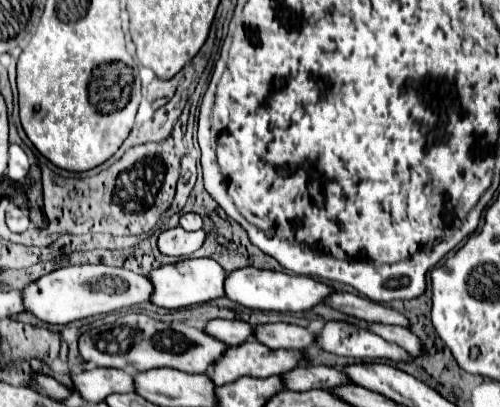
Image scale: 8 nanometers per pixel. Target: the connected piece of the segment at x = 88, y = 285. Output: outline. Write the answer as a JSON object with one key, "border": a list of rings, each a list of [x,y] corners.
{"border":[[[81,264],[57,268],[39,280],[33,280],[21,290],[23,306],[47,324],[69,324],[73,320],[107,314],[113,310],[129,308],[133,304],[147,302],[151,296],[151,282],[125,268],[105,264]]]}

